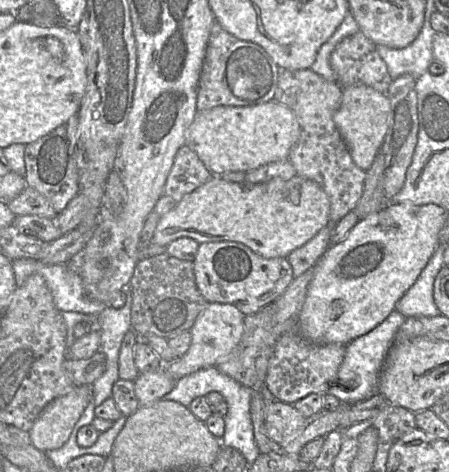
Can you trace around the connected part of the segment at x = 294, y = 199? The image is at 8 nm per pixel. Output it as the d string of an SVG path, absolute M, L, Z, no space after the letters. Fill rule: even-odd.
M298 174L289 180L273 178L258 184L229 182L213 175L205 184L185 195L172 210L160 216L151 242L167 247L181 237L192 238L199 244L233 241L246 245L266 259L287 258L292 251L305 245L329 224L329 215L330 200L325 191L315 181Z

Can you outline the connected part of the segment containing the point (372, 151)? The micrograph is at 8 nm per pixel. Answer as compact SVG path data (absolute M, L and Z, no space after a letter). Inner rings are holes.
M352 85L342 88L342 99L333 116L334 123L346 144L354 163L367 171L378 153L389 124L389 99L366 85Z

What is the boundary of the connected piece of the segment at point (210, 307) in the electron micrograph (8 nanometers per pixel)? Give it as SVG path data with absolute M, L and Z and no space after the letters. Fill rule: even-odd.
M207 303L190 329L192 340L188 351L170 363L163 363L163 369L175 380L206 367L216 367L227 358L239 344L244 330L244 314L228 303Z

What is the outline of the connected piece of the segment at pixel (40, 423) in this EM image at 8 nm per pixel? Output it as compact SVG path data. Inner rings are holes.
M80 385L48 403L29 431L32 445L43 452L61 448L91 399L91 385Z

